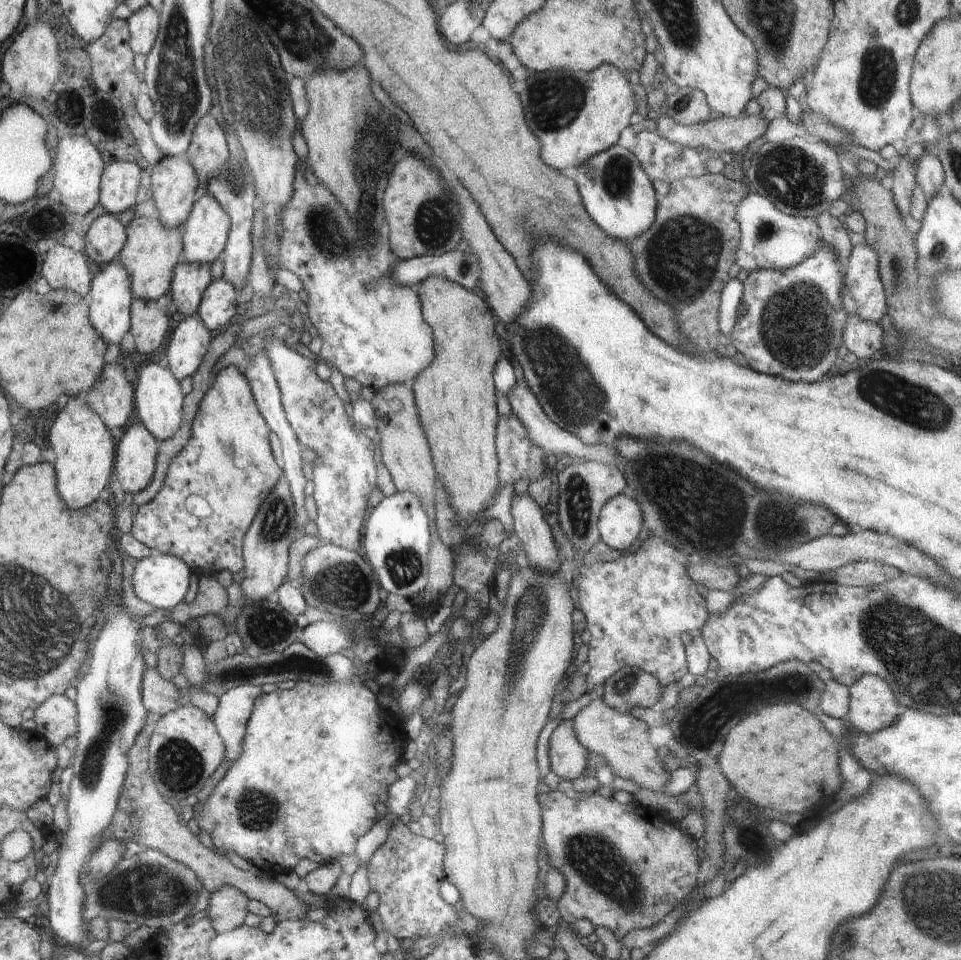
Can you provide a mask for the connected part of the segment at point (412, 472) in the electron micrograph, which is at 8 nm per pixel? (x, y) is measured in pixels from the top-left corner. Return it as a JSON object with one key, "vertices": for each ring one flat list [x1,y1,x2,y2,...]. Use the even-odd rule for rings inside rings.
{"vertices":[[390,384,382,387,374,393,371,405,375,412,375,427,378,431,377,441,381,459,394,480,396,490,410,490,418,496,430,517,431,524,435,524,437,474,434,474,430,446,416,414,412,388,406,384]]}

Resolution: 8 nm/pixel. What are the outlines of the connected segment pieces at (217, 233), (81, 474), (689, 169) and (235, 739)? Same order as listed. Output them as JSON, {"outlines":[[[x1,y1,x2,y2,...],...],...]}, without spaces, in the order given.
{"outlines":[[[210,193,198,198,183,226,186,262,211,265,220,258,230,227,230,217]],[[71,397,50,429,49,444,56,452,57,491,70,508,89,507,106,488,114,464,116,440,106,421,88,404]],[[645,129,637,133,631,151,651,181,672,183,676,179,699,177,706,173,705,164,709,160,706,150,674,144]],[[238,685,217,698,219,703,212,720,224,741,225,756,229,762,234,762,234,758,243,752,247,722,255,700,260,696,260,689,256,685]]]}

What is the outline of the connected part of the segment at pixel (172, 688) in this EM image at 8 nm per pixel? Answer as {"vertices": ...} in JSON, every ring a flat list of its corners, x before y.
{"vertices":[[155,668,146,671,145,704,157,717,178,708,180,694,180,689,171,681,164,681]]}

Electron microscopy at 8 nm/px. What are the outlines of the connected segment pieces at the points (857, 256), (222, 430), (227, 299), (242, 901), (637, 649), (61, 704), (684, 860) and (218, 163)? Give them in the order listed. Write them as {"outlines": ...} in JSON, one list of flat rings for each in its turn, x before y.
{"outlines":[[[859,243,853,246,845,264,845,288,858,303,858,317,879,323,887,313,879,258,872,245]],[[228,365,222,368,217,373,215,379,212,381,211,387,206,391,206,394,200,401,198,414,191,424,191,439,187,442,185,448,178,453,168,465,168,473,166,474,164,485,152,500,146,504,140,505,138,511,133,514,131,535,142,544,148,545,153,553,176,555,178,558,181,558,191,570,202,568,200,572,210,572,210,574,216,574,216,572,220,571,228,571,232,574,236,574,236,572,240,572,244,569,242,539,249,529,249,526,252,524,258,509,262,506,264,499,270,494,273,486,283,474,281,464,277,463,272,455,270,441,268,441,268,432,270,432,269,426,266,424,264,417,259,413,249,382,245,379,242,370,234,365]],[[214,279,204,291,198,314,207,329,220,330,230,323,232,316,239,312,239,292,226,279]],[[223,886,211,893,206,912,216,930,231,931,244,925,244,919,250,913,249,902,250,899,241,890]],[[650,535,636,552,613,562,580,567,577,574,579,602,588,616,588,630,600,640,608,638,608,644,588,644,588,692,622,667,638,667,653,674,662,689,689,672,680,636,700,631,709,619,706,601,685,571,691,561,688,555]],[[49,696,44,704,41,704,30,715,31,727,41,734,54,747,61,746,68,737,74,737,77,734,78,713,77,705,66,697]],[[555,790,547,793,538,793,537,799,543,814,543,833,541,834,543,855,546,856,550,866,565,878,565,889,557,904,562,923,572,926,576,920,586,918,586,920,589,920,593,924,594,928,604,926,604,928,611,930,612,934,619,941,630,930,640,930,640,928,652,928,652,926,656,926,660,920,676,908,679,902,684,901,697,888,697,877,702,859,696,854,696,840,686,836,686,834,682,834,683,832,679,827,678,821,667,820,661,815,659,809,643,807,636,802,623,805,612,797,604,798,595,792,584,795,583,798,575,799]],[[206,113,196,123,185,154,195,168,199,184,206,184,209,178,218,176,226,168,226,163,231,158,229,146,225,131,218,126,214,116]]]}

